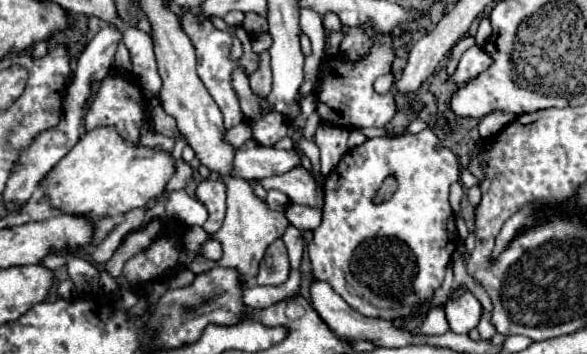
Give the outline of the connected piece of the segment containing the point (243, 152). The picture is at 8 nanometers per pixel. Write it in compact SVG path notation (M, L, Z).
M245 143L235 151L231 177L245 181L259 181L269 175L281 175L293 167L299 167L301 159L293 151L275 147L257 147L255 143Z

